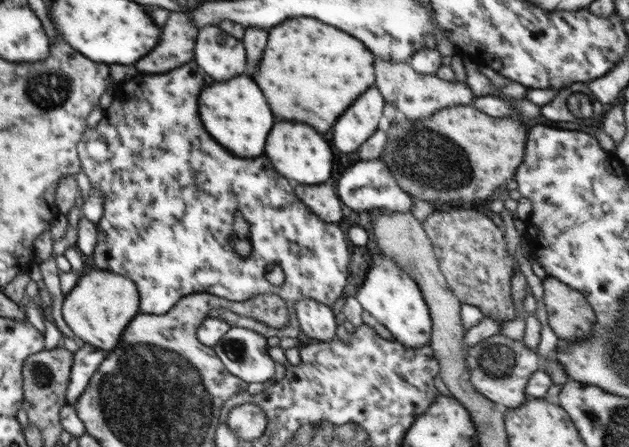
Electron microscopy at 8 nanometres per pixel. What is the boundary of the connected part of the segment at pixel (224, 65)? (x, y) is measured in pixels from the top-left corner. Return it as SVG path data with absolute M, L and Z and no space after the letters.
M219 25L199 29L194 61L215 81L228 81L246 71L244 44Z

